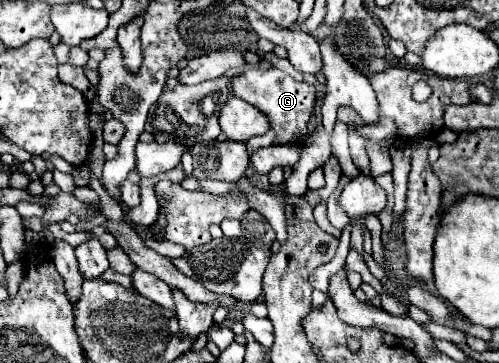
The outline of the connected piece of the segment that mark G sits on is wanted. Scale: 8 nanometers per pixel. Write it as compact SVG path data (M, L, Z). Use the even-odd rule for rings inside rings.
M246 68L242 74L232 78L230 86L234 96L250 102L252 106L262 110L270 118L270 124L276 132L274 144L304 144L306 142L306 136L308 136L306 122L310 120L314 98L316 98L314 86L306 82L298 82L278 68Z

